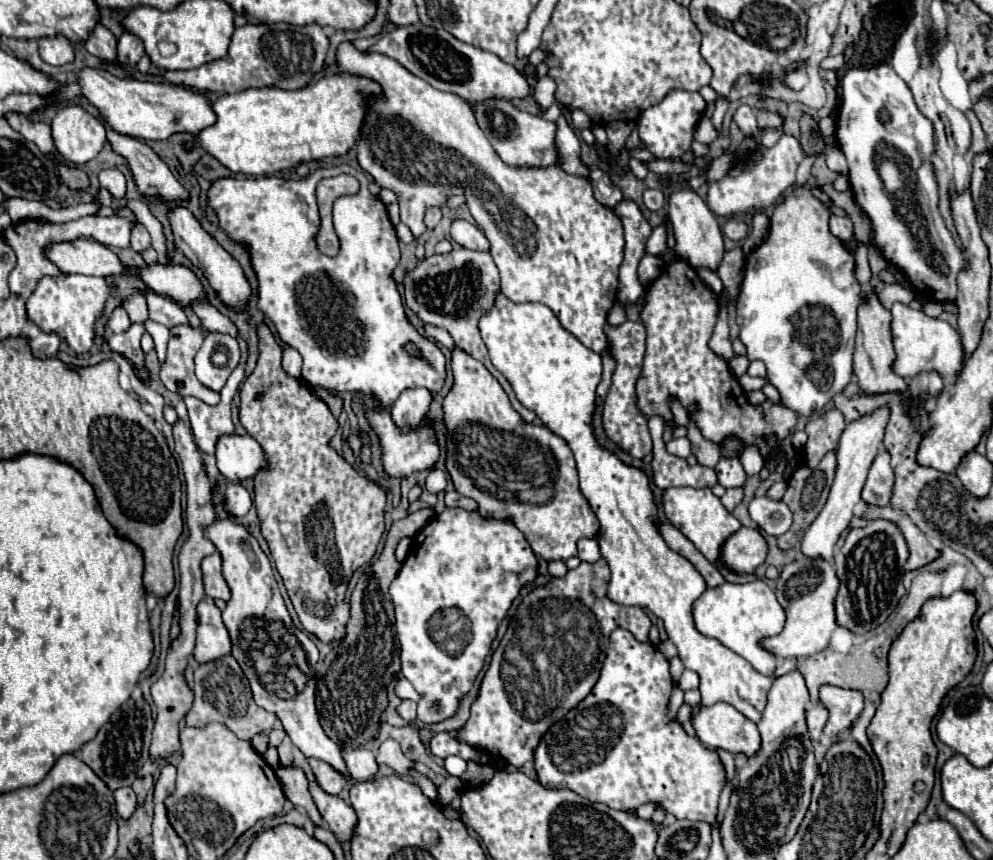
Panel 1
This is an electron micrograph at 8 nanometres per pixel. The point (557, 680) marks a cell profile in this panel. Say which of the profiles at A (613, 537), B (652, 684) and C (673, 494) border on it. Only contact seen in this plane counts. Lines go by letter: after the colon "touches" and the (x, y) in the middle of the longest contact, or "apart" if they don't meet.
A: touches (616, 601)
B: touches (595, 682)
C: apart

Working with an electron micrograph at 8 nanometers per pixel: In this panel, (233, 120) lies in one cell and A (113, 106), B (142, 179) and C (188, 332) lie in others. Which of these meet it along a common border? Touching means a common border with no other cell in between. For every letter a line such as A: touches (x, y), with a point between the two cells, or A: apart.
A: touches (209, 125)
B: apart
C: apart

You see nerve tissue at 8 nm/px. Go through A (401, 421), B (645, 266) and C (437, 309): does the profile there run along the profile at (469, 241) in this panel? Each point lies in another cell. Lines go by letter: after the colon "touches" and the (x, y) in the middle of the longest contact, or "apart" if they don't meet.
A: apart
B: apart
C: touches (470, 249)

